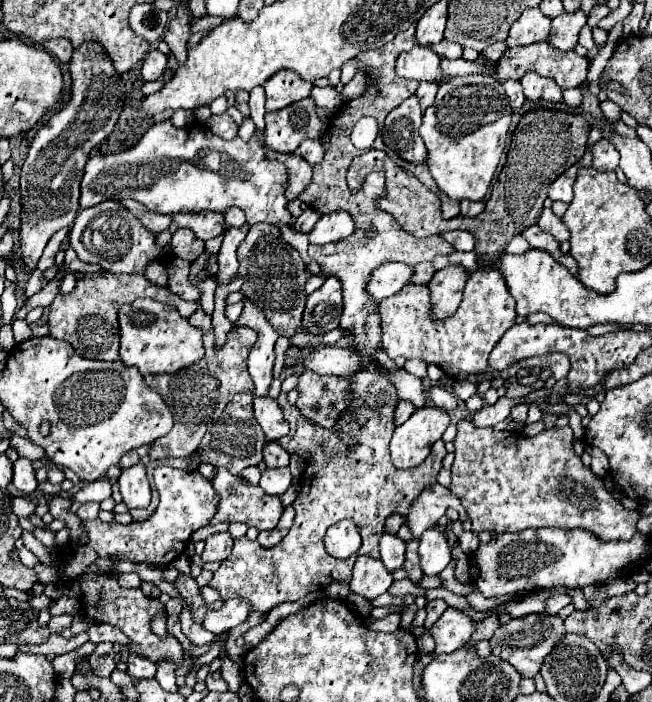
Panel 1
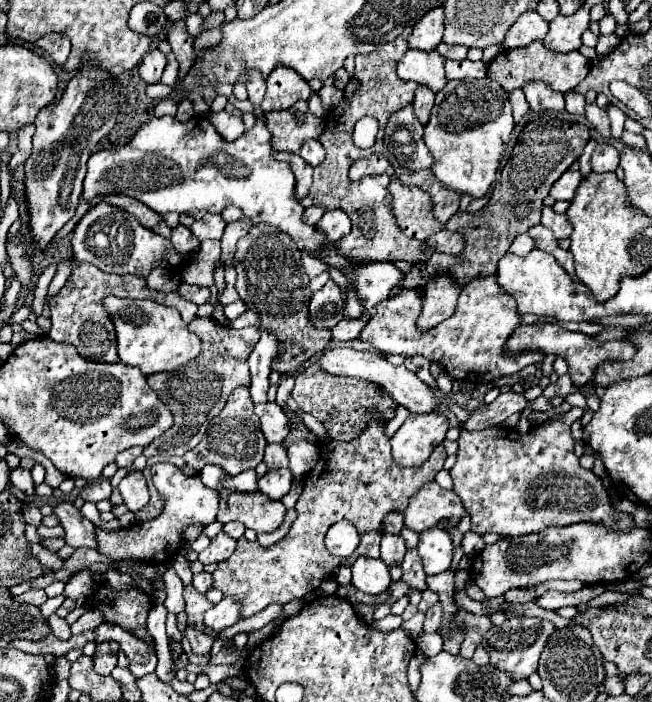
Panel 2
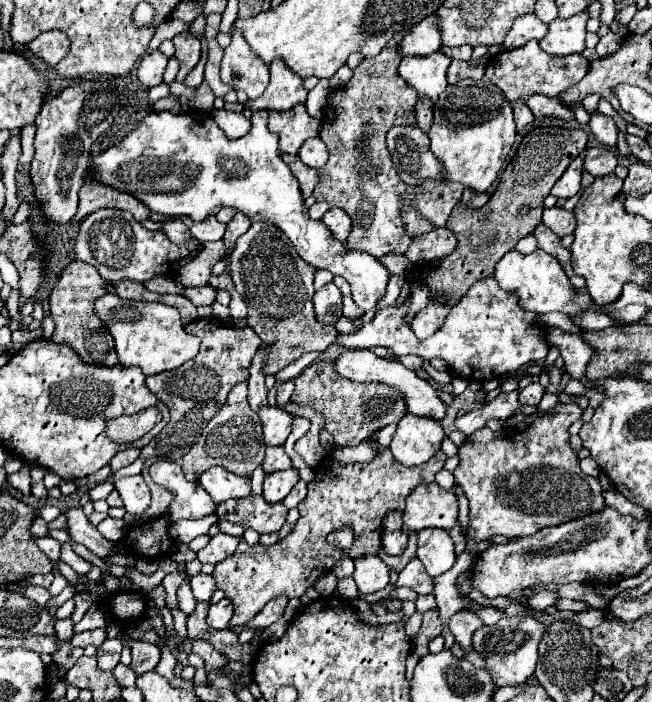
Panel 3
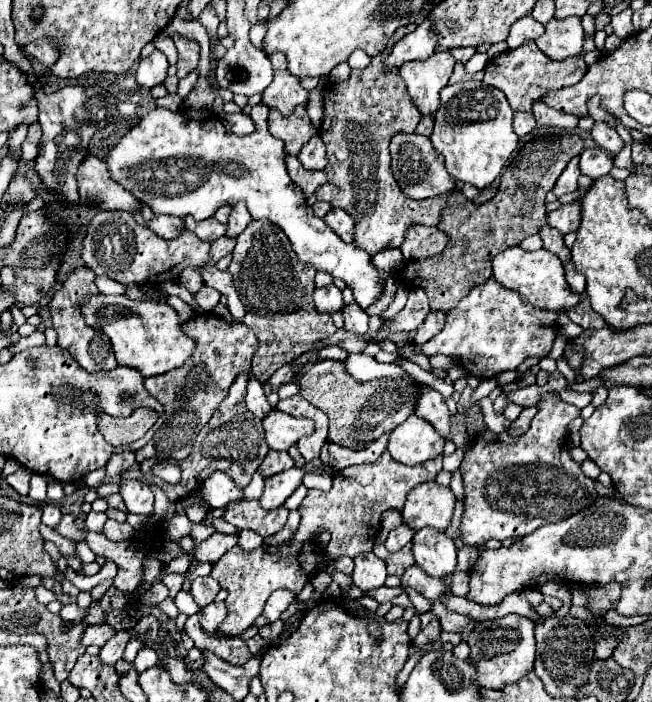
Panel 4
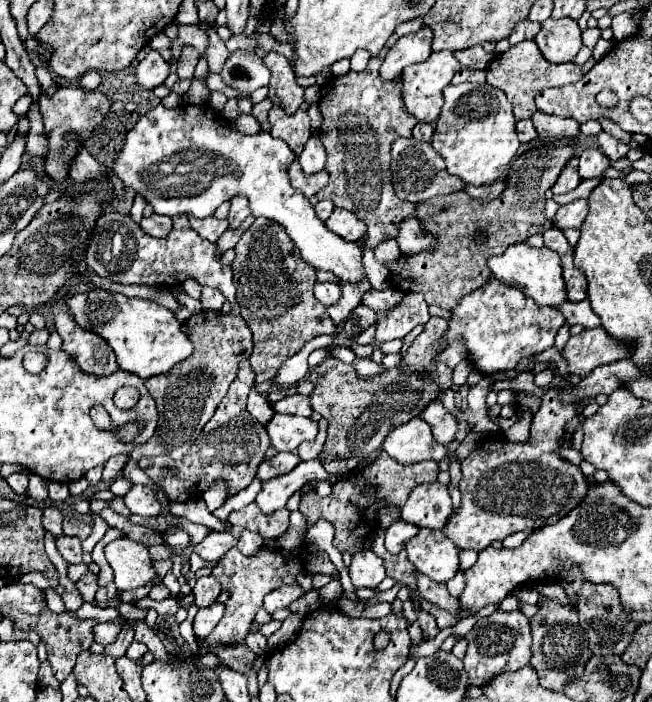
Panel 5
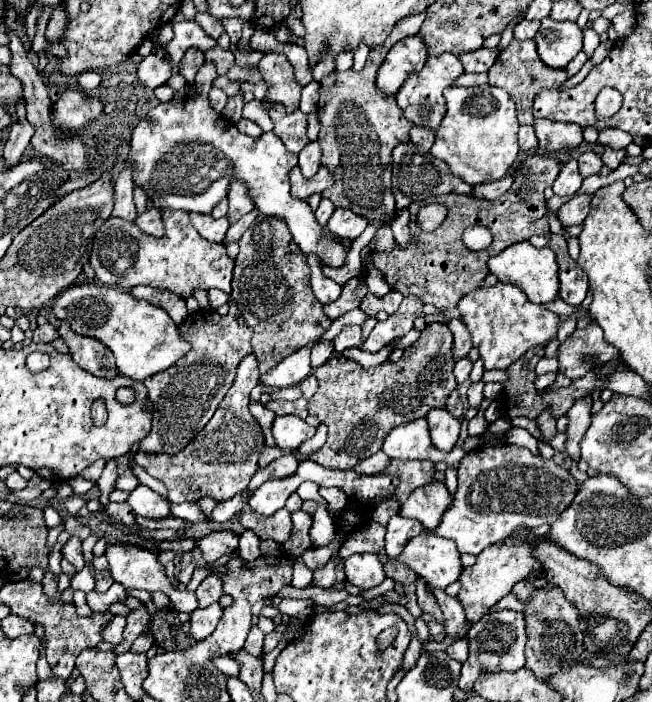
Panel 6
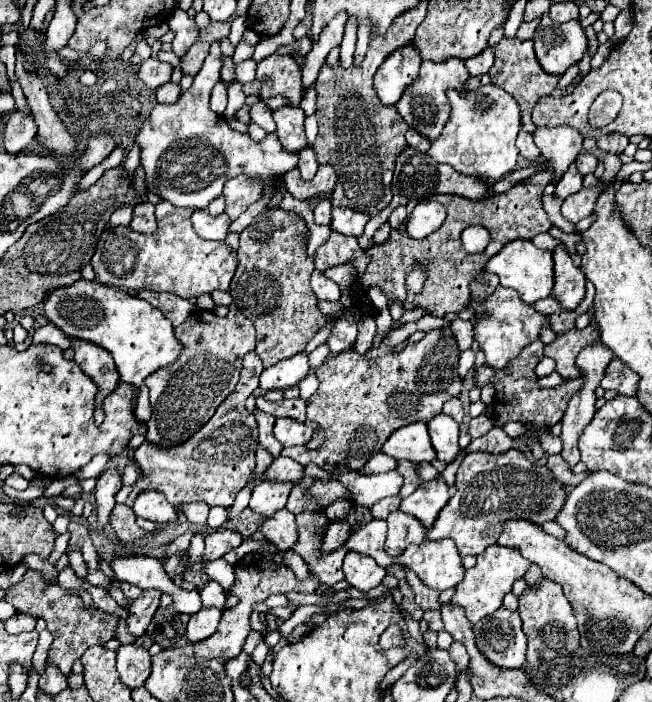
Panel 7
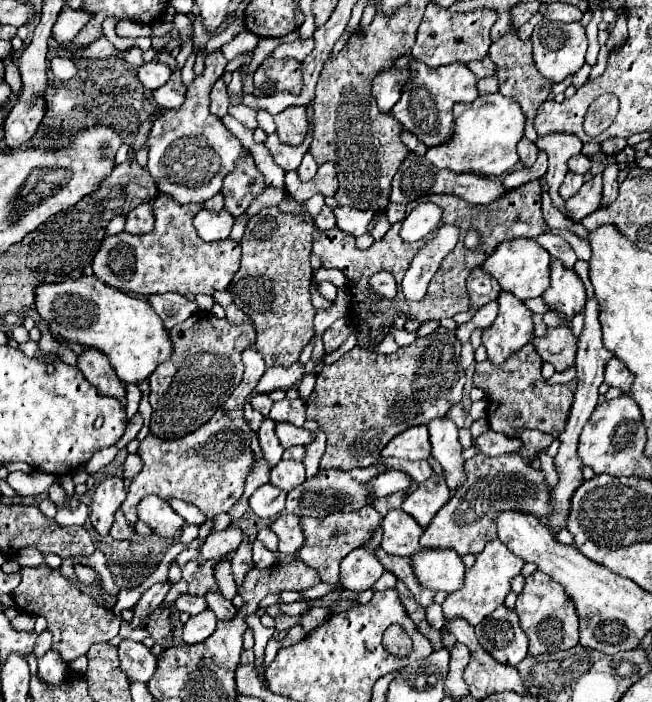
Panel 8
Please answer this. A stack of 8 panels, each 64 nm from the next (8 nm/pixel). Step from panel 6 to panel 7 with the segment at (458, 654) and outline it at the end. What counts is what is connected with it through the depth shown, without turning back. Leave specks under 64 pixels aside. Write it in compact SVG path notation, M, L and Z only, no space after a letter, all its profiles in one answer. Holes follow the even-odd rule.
M453 642L453 644L448 649L450 658L456 662L456 666L458 666L458 672L462 670L462 668L466 668L468 666L468 662L470 662L470 658L468 658L468 652L466 652L466 647L460 642Z

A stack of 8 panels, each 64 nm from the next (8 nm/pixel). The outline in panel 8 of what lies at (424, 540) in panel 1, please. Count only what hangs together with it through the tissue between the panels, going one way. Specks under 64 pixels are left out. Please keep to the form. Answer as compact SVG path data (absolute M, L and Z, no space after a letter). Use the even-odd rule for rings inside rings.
M422 548L410 556L416 578L434 592L454 592L464 582L464 562L452 548Z

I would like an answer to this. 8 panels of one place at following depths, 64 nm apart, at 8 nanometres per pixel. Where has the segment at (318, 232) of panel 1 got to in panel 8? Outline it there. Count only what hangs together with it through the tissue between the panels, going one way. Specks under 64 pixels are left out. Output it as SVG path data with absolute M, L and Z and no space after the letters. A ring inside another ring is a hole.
M338 206L334 208L334 216L336 216L336 226L342 232L348 232L352 236L362 236L366 232L368 222L372 220L374 212L372 210L352 210L348 206Z

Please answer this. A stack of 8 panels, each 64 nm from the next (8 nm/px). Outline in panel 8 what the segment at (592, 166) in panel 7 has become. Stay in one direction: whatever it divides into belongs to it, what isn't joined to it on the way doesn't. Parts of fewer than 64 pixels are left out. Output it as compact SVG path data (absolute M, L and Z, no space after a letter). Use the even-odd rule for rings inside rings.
M578 154L578 156L570 158L568 166L570 166L570 170L576 172L576 174L586 174L586 172L590 172L592 158L590 158L590 156L584 156L584 154Z

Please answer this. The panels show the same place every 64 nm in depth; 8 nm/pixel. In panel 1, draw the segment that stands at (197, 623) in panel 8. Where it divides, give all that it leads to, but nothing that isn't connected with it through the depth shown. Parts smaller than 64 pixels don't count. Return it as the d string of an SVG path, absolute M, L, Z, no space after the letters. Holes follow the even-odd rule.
M232 598L232 600L226 600L222 604L222 608L208 612L202 626L208 632L220 636L220 634L240 626L242 622L246 622L248 614L250 614L250 604L244 598Z

